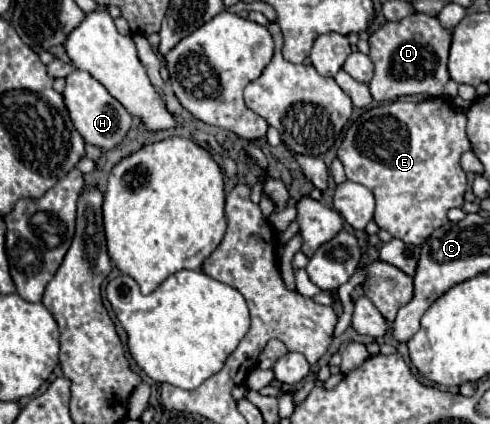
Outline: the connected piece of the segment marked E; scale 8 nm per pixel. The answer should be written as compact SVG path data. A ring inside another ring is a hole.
M443 97L427 99L421 103L383 103L373 109L367 109L359 119L351 123L337 151L337 157L345 167L347 179L365 185L375 195L375 223L379 225L379 229L389 231L393 237L405 243L421 245L435 229L443 227L449 221L449 209L463 205L467 177L459 165L459 157L461 153L471 149L471 143L465 133L465 123L465 113L455 111L451 103Z

